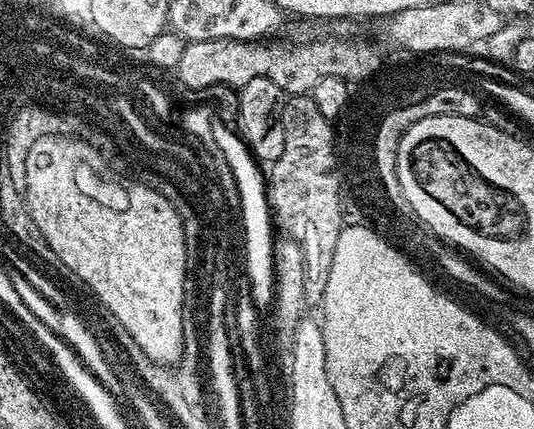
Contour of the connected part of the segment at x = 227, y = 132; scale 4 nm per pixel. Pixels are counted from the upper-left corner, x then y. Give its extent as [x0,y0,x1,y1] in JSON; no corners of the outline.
[212,122,274,284]

